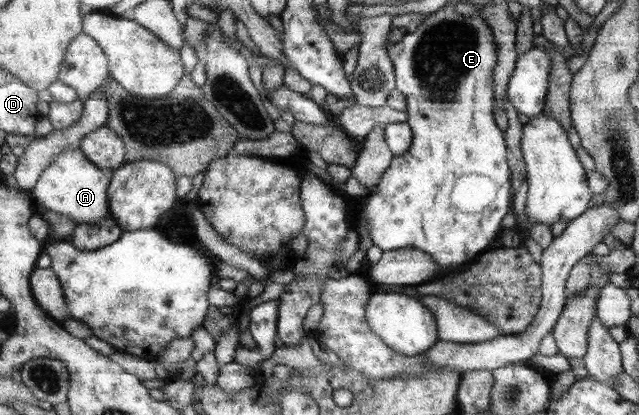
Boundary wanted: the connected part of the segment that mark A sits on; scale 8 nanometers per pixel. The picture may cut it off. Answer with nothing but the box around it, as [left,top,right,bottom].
[29,148,111,225]

